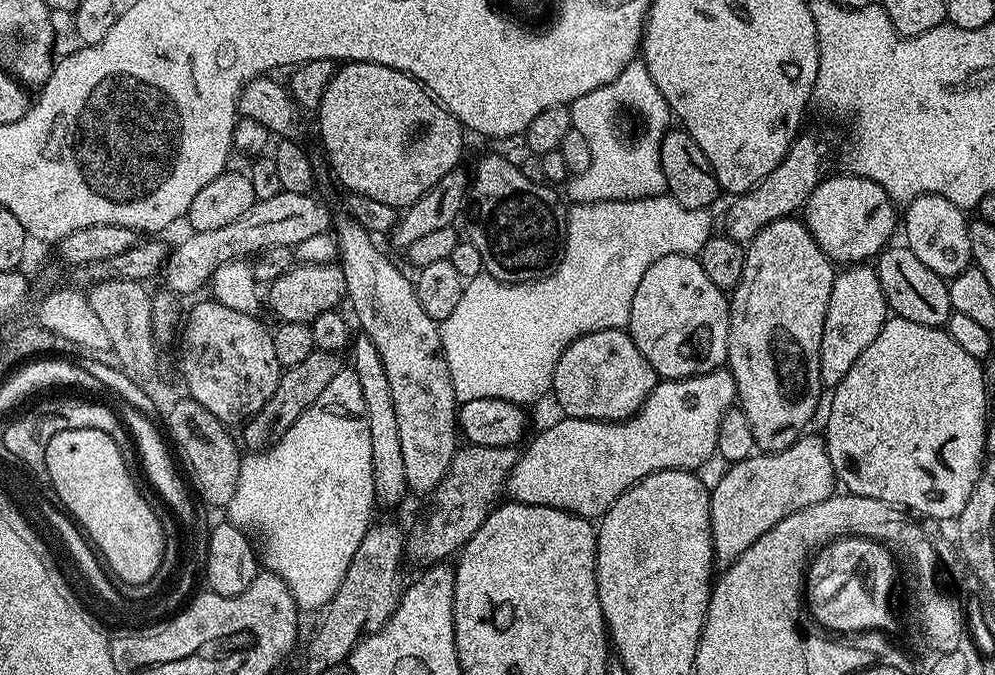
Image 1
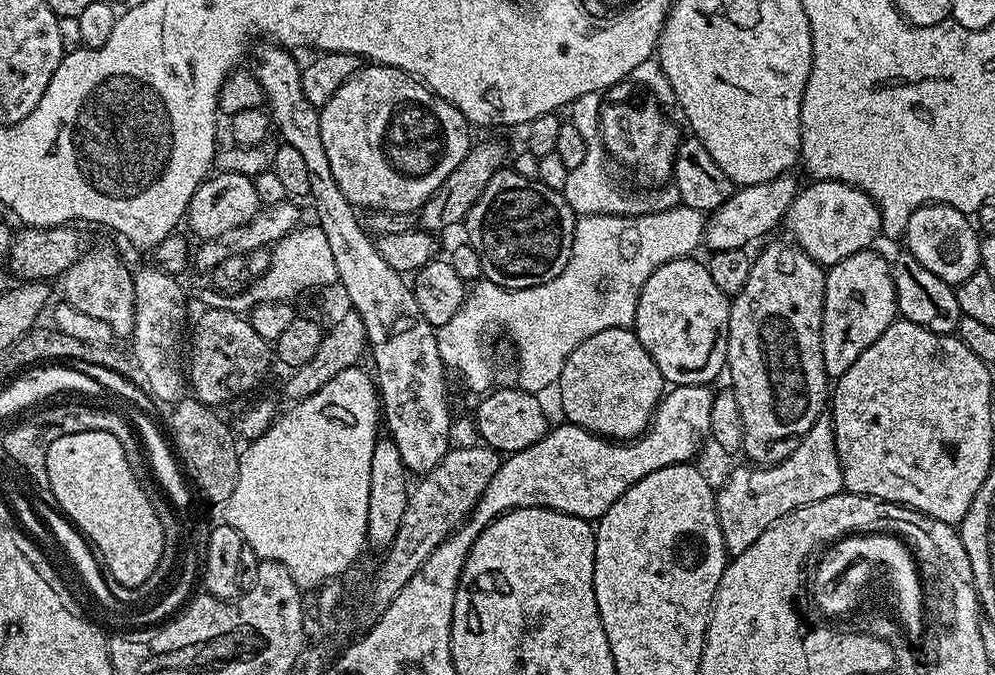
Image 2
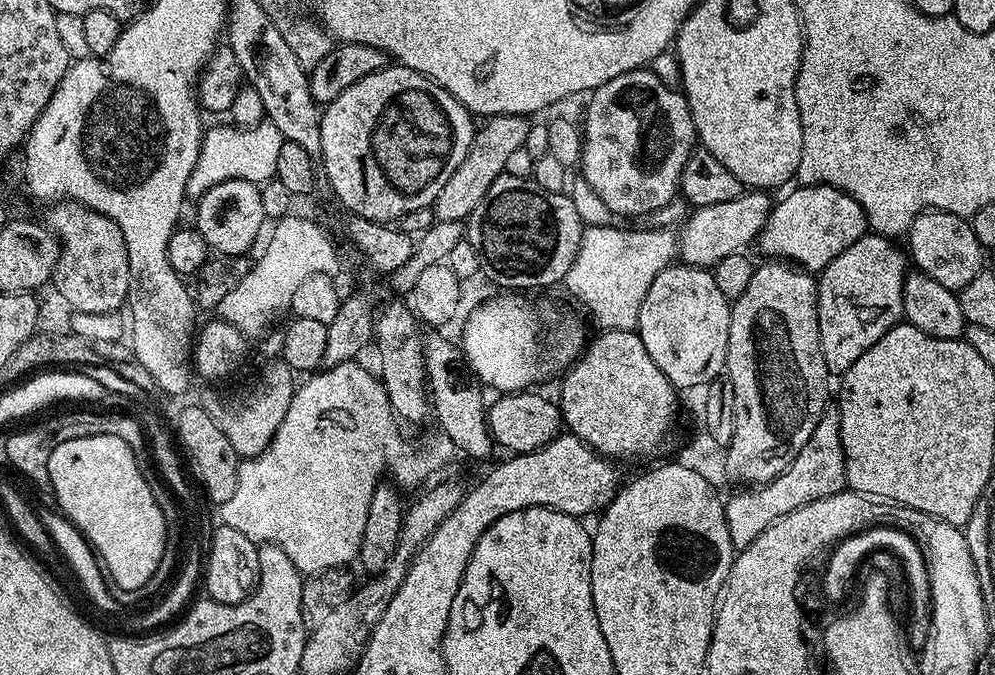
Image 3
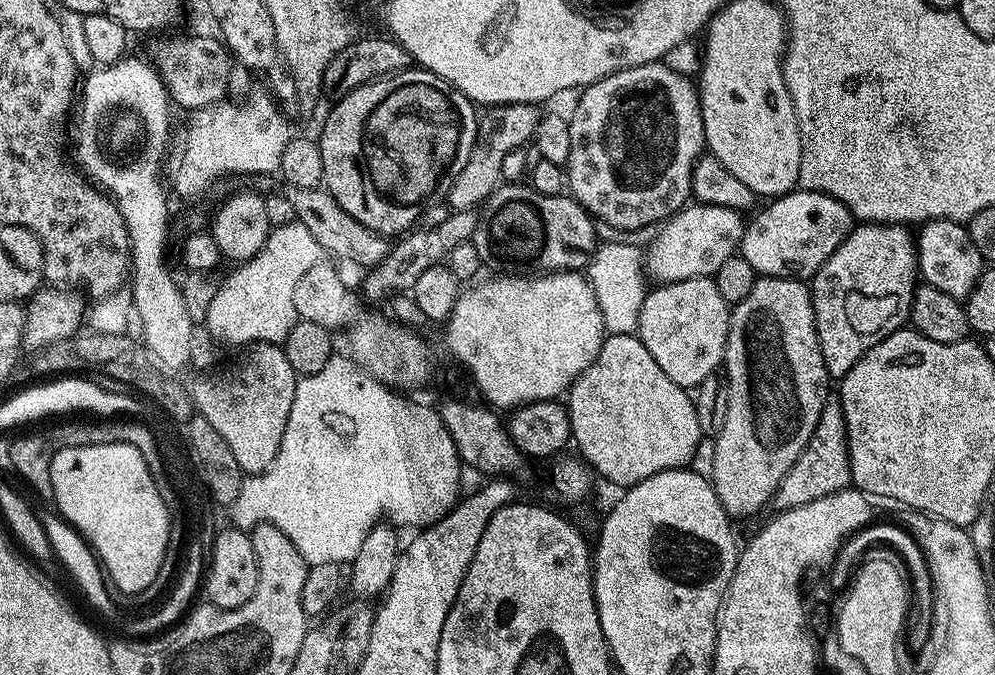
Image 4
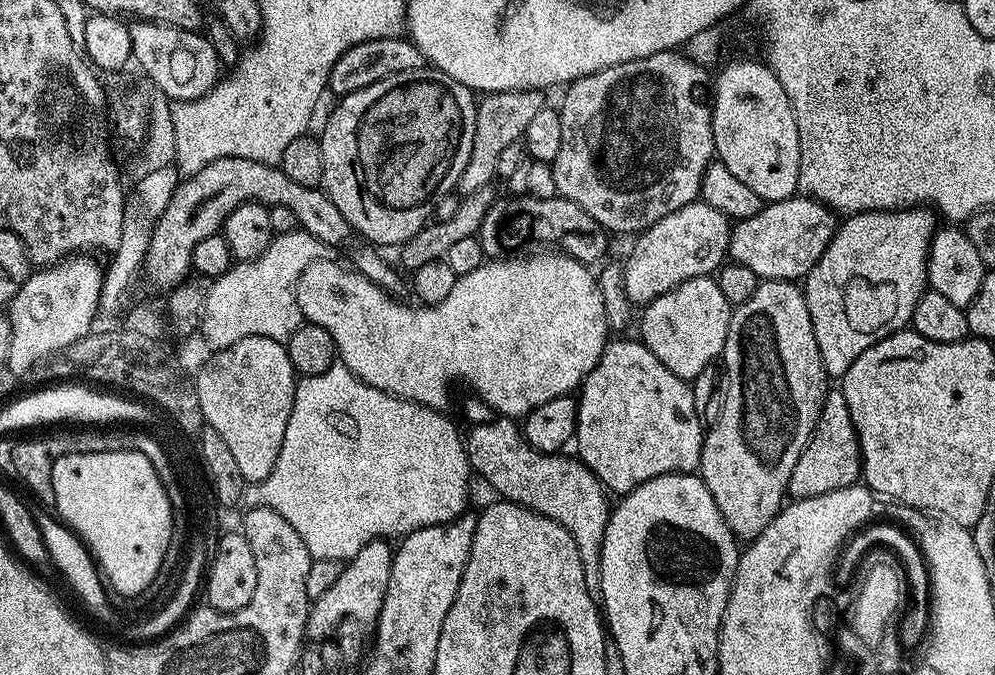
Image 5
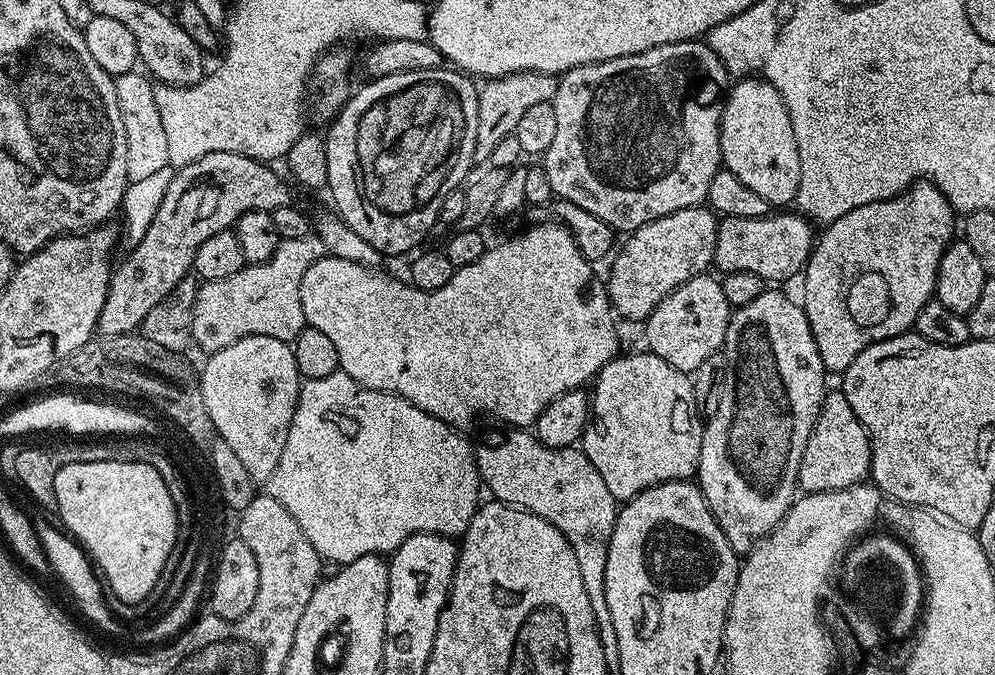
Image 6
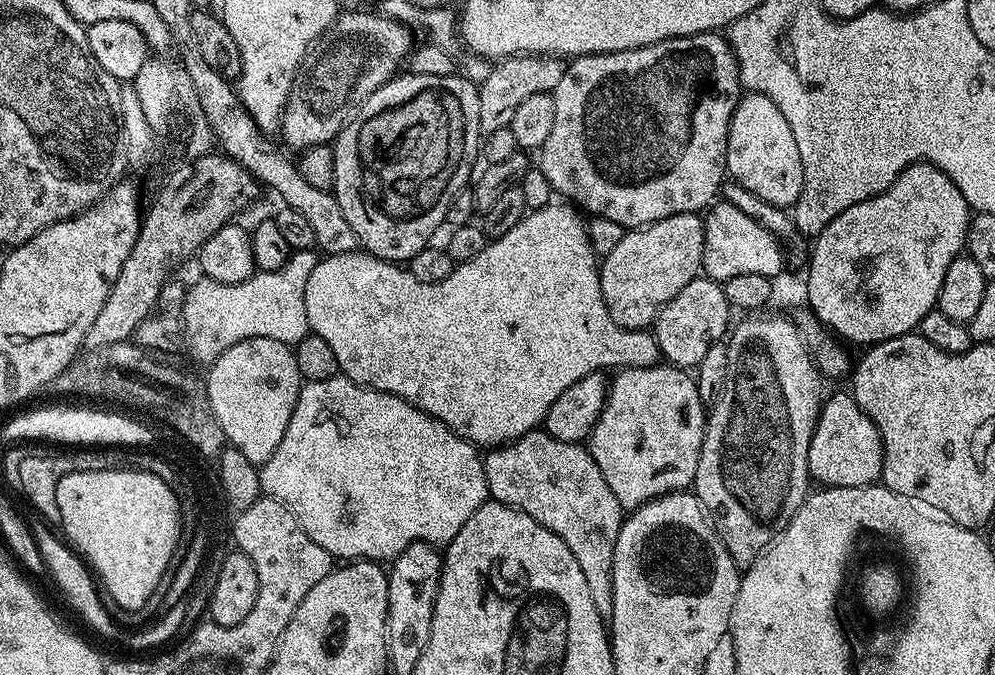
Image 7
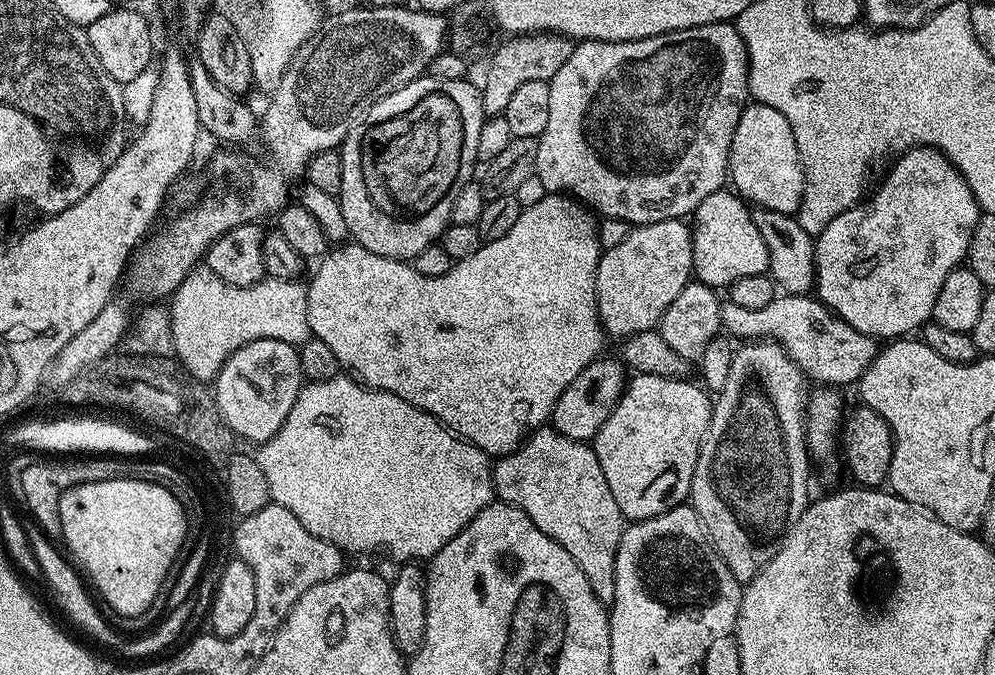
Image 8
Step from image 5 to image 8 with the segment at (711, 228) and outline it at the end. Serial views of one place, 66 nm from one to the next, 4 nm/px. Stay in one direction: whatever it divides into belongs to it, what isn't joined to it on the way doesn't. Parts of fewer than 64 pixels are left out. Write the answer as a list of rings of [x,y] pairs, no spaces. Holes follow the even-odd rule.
[[[663,220],[633,227],[618,246],[603,249],[596,271],[596,305],[605,333],[609,337],[640,338],[644,333],[653,331],[659,325],[662,314],[666,314],[670,302],[674,302],[674,298],[678,298],[693,279],[693,258],[692,229],[684,220]]]

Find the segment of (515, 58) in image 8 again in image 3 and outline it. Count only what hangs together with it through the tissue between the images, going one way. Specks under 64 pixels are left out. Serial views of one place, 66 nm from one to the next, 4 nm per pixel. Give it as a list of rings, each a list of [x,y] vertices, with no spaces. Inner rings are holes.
[[[502,114],[501,116],[489,116],[484,124],[475,129],[470,142],[470,150],[466,150],[466,158],[458,170],[454,170],[452,177],[447,180],[446,186],[438,190],[438,198],[430,207],[434,210],[437,220],[442,222],[464,222],[468,215],[486,198],[486,190],[494,186],[499,176],[505,175],[504,167],[512,151],[524,147],[526,134],[530,127],[529,121],[522,116],[514,114]]]

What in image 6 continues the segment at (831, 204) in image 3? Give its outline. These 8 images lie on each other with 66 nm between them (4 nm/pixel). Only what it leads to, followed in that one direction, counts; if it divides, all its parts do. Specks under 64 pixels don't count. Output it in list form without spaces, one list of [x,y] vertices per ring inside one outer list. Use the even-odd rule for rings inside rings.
[[[799,214],[792,216],[726,216],[716,226],[714,264],[721,273],[749,272],[758,274],[765,282],[799,277],[812,253],[813,225]]]

